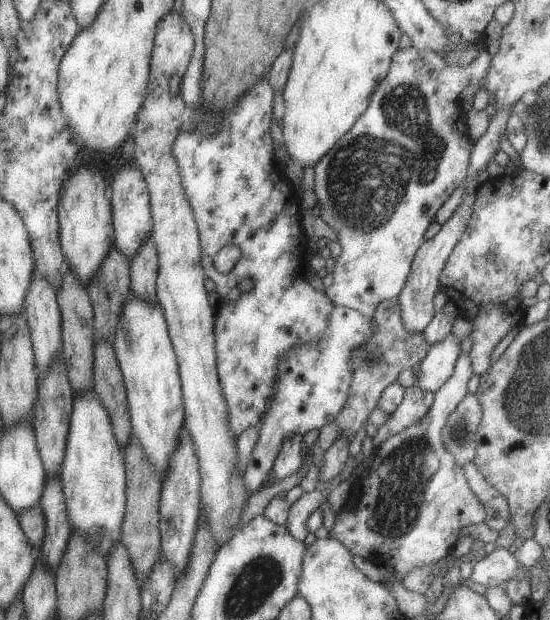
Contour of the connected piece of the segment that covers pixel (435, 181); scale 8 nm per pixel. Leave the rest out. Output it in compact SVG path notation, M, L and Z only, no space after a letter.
M413 46L399 49L392 56L389 72L376 86L368 108L312 167L319 218L336 233L341 249L331 273L333 282L324 290L334 306L341 305L372 318L380 302L399 296L413 257L425 242L423 234L435 220L436 211L466 178L473 142L468 135L466 112L461 108L459 95L467 87L483 86L490 62L491 56L486 51L460 67L446 64L438 53L429 49Z

